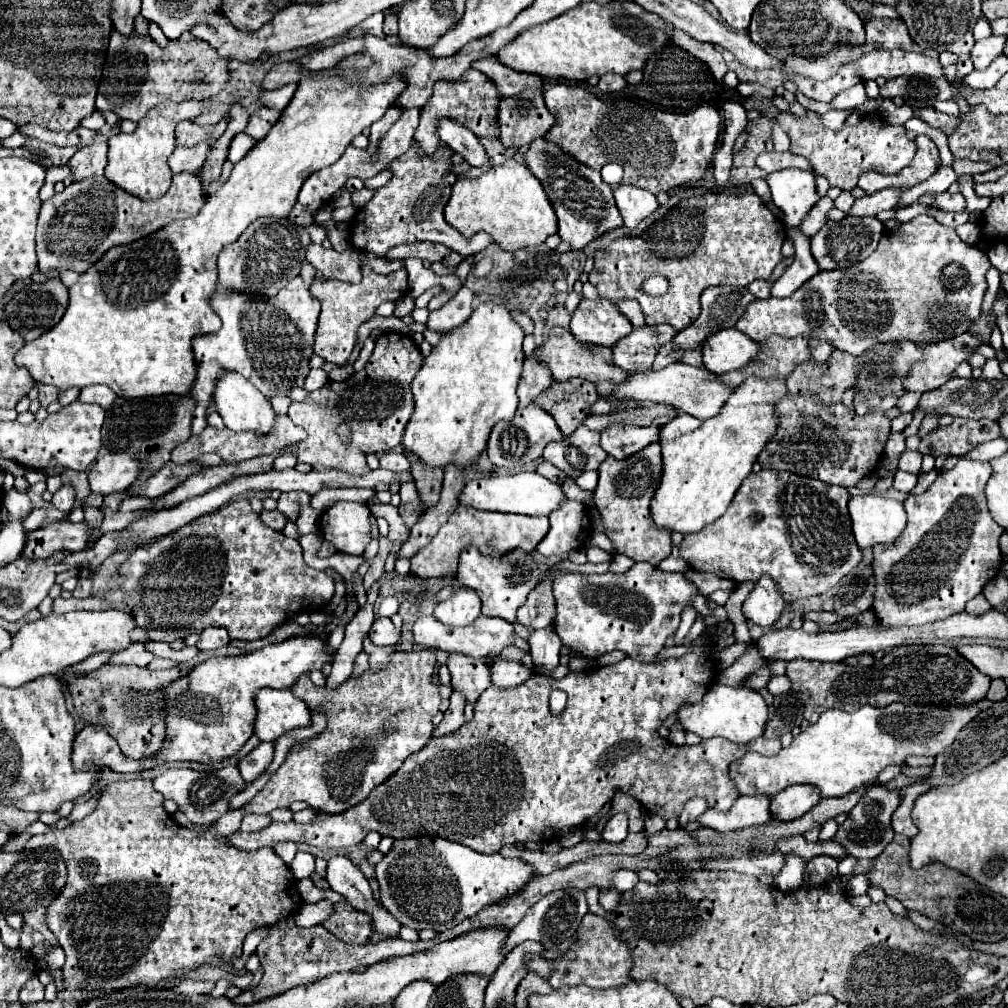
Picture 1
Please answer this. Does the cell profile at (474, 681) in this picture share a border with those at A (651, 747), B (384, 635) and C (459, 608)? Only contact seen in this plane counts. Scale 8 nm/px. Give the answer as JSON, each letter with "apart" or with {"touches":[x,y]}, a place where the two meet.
{"A":{"touches":[483,691]},"B":"apart","C":"apart"}

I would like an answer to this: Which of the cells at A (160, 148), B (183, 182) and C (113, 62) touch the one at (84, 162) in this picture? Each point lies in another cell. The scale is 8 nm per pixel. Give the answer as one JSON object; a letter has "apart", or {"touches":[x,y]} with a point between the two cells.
{"A":{"touches":[107,157]},"B":{"touches":[88,177]},"C":"apart"}

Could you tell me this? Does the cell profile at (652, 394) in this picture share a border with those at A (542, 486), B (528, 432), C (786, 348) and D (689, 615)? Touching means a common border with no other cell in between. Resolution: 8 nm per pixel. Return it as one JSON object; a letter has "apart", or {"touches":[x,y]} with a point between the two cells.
{"A":"apart","B":"apart","C":{"touches":[723,383]},"D":"apart"}

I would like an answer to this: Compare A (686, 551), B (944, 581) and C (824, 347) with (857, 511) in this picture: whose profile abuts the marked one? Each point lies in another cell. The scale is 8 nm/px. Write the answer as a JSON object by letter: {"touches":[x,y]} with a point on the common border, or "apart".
{"A":{"touches":[851,525]},"B":{"touches":[900,533]},"C":"apart"}

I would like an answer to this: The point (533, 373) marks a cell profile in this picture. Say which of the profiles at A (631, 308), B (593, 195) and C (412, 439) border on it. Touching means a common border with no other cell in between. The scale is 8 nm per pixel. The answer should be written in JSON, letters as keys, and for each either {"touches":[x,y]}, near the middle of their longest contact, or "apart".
{"A":"apart","B":"apart","C":{"touches":[518,383]}}

